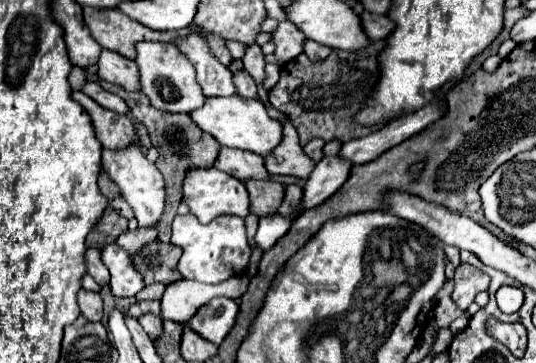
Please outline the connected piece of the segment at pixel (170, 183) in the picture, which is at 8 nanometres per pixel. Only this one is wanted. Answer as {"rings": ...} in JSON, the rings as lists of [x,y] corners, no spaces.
{"rings":[[[100,82],[104,90],[118,94],[126,100],[130,112],[134,112],[134,118],[140,120],[152,140],[152,146],[158,150],[160,158],[156,162],[158,170],[162,172],[164,180],[166,180],[166,210],[160,218],[158,228],[158,240],[160,242],[170,242],[172,236],[172,220],[176,216],[176,208],[182,202],[182,184],[184,184],[184,176],[192,170],[192,168],[210,168],[216,162],[216,152],[220,152],[220,144],[216,144],[216,140],[212,140],[212,136],[208,136],[206,132],[202,132],[194,120],[188,114],[170,114],[170,112],[162,112],[150,106],[148,98],[142,92],[126,92],[120,86],[108,84],[108,82]]]}

